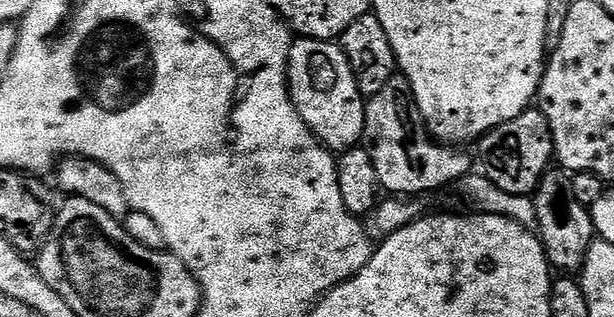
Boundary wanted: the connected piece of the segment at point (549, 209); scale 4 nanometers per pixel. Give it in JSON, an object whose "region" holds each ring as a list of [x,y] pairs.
{"region":[[[549,170],[533,193],[537,210],[537,235],[547,251],[547,262],[559,274],[575,274],[580,271],[589,254],[591,244],[597,238],[592,213],[573,195],[571,176],[563,170]]]}

